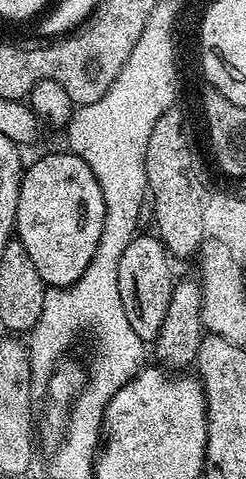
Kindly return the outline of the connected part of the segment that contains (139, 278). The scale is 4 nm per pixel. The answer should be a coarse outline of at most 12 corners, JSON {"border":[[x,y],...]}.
{"border":[[136,234],[117,289],[133,333],[154,341],[173,286],[169,252]]}

